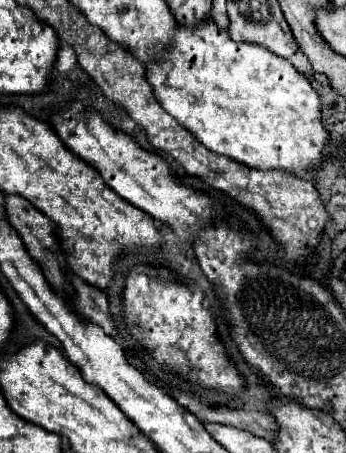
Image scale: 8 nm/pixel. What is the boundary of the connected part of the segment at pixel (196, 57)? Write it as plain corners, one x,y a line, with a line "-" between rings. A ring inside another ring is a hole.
214,21
212,25
204,25
204,29
178,27
176,41
164,51
160,63
146,69
146,77
154,87
160,105
206,149
260,171
278,169
298,175
310,169
322,169
322,149
328,145
330,137
322,125
320,95
306,75
298,73
290,61
268,53
268,49
232,41
226,31
214,25

